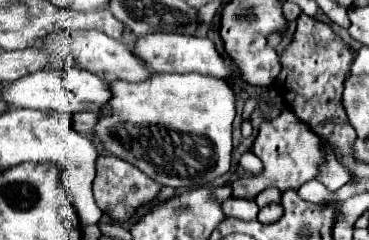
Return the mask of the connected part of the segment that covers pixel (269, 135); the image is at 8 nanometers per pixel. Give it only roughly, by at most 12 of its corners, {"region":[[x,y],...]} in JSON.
{"region":[[292,110],[262,122],[264,170],[228,182],[234,198],[296,190],[316,176],[318,140]]}

